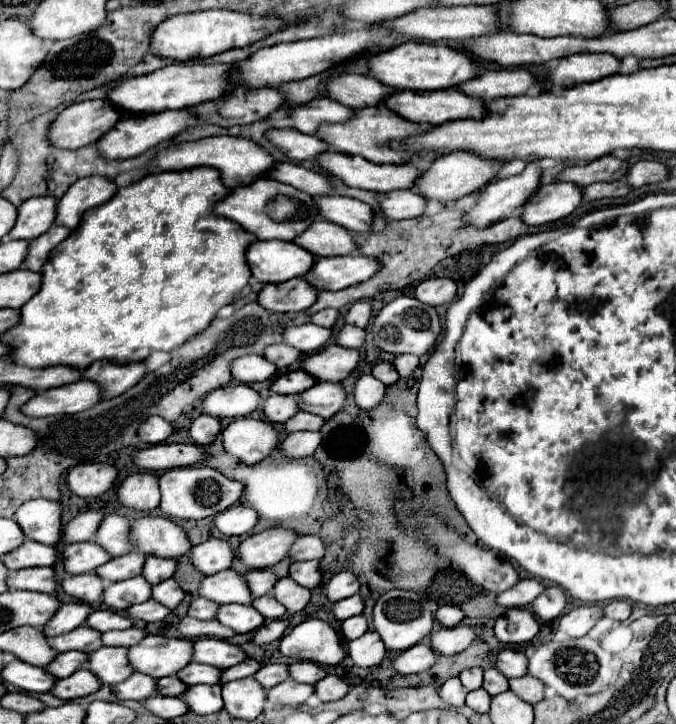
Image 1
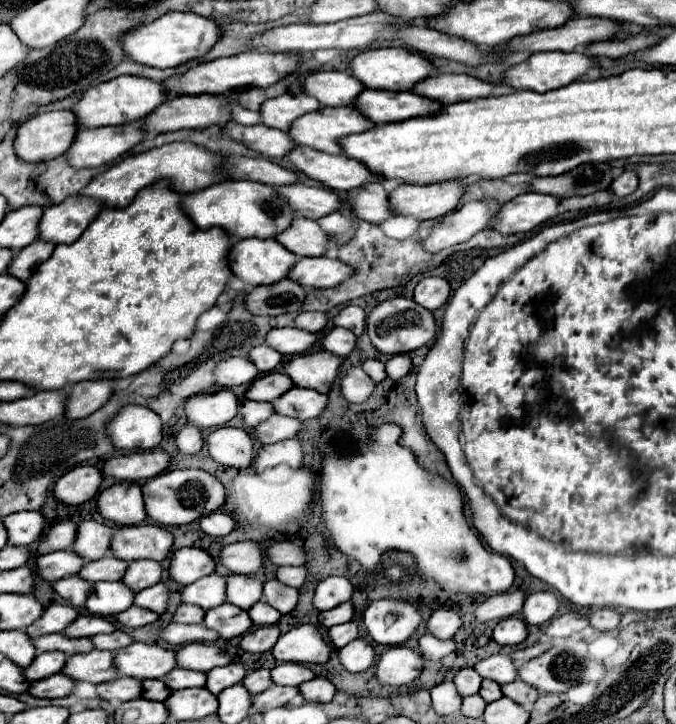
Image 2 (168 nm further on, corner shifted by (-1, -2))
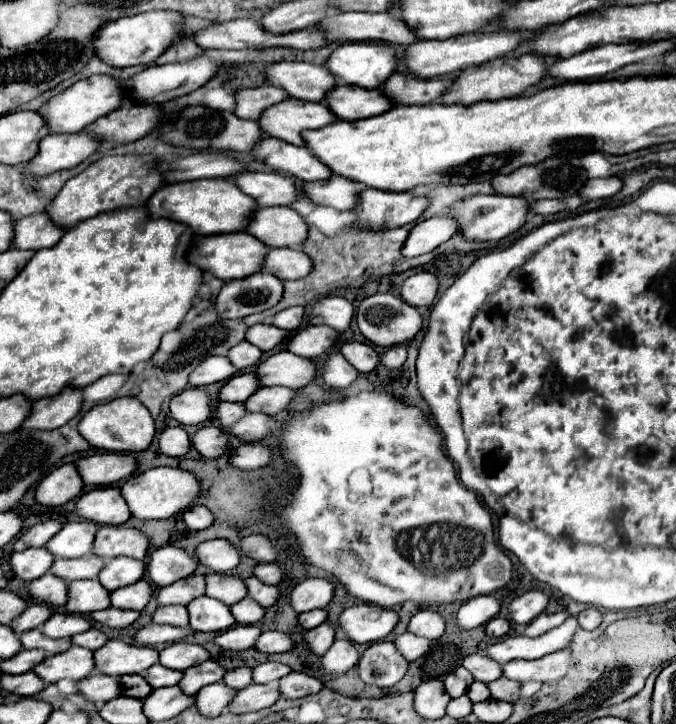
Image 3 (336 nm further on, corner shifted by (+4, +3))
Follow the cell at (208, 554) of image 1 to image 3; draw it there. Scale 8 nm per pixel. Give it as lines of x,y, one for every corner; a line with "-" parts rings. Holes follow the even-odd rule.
162,546
150,554
148,574
158,586
170,586
172,582
194,574
198,560
180,546

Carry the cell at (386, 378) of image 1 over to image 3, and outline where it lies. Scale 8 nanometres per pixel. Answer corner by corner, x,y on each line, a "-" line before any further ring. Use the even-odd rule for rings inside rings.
346,342
340,346
340,354
362,374
372,372
378,366
380,356
374,352
372,346
360,342

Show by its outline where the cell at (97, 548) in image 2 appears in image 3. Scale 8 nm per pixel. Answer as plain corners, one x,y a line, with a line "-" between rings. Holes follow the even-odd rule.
90,520
68,522
64,528
46,544
56,558
82,558
92,554
92,540
100,526

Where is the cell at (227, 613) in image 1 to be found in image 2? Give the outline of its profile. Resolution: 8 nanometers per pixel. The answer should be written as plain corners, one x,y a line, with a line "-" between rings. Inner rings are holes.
223,603
223,605
209,609
203,617
203,623
209,629
221,633
219,637
223,637
223,639
239,637
253,627
253,623
249,623
247,611
237,609
235,605
229,605
229,603

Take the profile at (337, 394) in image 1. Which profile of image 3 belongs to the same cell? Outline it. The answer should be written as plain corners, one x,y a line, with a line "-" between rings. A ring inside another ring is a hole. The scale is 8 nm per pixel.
262,386
244,402
244,406
248,412
262,412
262,414
276,416
288,408
294,396
296,396
296,390
290,390
284,386
274,386
274,388

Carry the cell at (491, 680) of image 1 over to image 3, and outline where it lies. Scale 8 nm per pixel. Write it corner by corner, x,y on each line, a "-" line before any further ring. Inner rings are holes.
474,682
468,690
468,696
472,702
484,702
484,700
490,700
490,692
488,692
488,686
484,682

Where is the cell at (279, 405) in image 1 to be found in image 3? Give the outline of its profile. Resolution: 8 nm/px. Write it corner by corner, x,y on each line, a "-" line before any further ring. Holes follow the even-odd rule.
220,402
216,406
216,414
218,414
218,420
224,428
236,424
236,420
240,420
246,412
246,408
240,404
240,402

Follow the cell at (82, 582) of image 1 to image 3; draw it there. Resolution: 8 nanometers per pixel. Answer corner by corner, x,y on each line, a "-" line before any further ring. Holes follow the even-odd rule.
52,572
44,574
42,578
36,578
28,584
28,590
32,596
40,598
48,606
66,606
66,596
68,596
68,582
60,576
54,576

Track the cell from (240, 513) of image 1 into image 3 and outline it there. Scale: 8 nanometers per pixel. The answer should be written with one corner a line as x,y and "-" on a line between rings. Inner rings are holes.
192,506
184,512
184,522
190,530
204,530
214,524
214,514
206,506

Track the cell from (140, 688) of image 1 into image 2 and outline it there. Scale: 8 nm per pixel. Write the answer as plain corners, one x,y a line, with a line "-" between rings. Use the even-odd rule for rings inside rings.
117,677
115,681
99,683
97,697
105,701
131,701
141,697
141,681
133,681
131,677

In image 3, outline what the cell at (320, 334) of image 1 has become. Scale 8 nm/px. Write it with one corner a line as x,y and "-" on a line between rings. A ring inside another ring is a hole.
256,324
252,328
248,328
246,332
246,340
262,350
274,350
276,346
280,346
284,340
288,338
288,332
284,332
282,328
276,326
268,326
268,324

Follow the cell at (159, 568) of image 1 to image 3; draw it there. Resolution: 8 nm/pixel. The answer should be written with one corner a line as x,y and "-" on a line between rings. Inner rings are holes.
120,556
120,558
112,558
102,568
98,578
106,590
114,592
118,588
124,588
124,586
138,582
144,576
144,570
146,570
146,564
142,560
132,560
132,558

